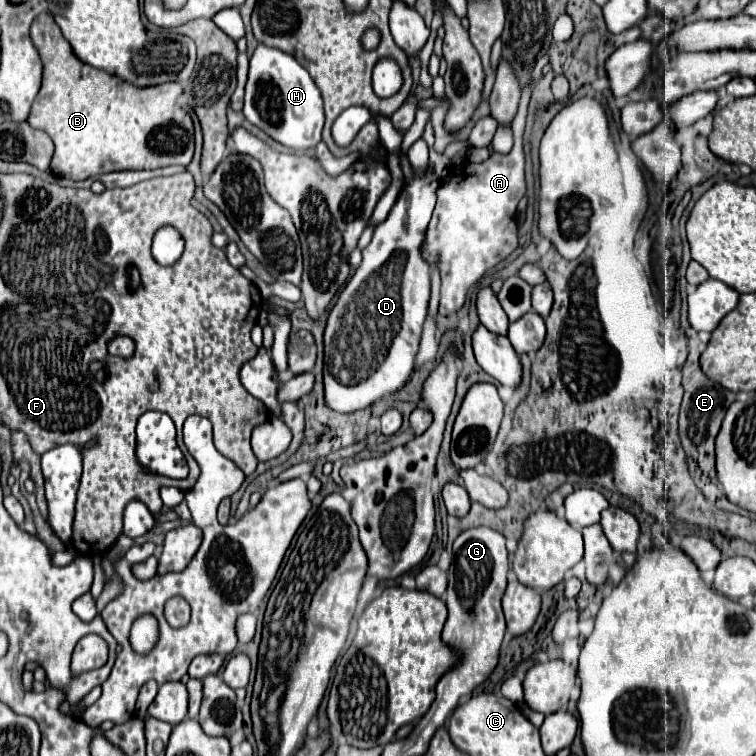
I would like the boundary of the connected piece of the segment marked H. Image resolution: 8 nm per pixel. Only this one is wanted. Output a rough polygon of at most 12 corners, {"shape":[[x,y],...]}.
{"shape":[[258,44],[244,116],[296,152],[316,148],[324,102],[290,54]]}

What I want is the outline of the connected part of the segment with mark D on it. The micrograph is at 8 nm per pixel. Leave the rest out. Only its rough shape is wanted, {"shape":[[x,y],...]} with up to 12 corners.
{"shape":[[428,144],[324,334],[326,404],[396,392],[430,300]]}

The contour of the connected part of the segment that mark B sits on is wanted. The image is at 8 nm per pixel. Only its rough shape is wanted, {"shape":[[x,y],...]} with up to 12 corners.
{"shape":[[50,14],[28,124],[54,176],[188,166],[180,82],[84,64]]}

